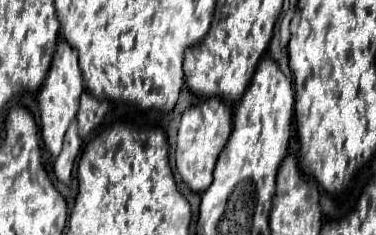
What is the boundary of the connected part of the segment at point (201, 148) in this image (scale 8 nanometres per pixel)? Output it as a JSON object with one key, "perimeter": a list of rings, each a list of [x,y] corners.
{"perimeter":[[[206,99],[200,105],[194,105],[182,113],[178,127],[178,147],[176,147],[176,169],[182,181],[194,191],[204,193],[210,187],[212,171],[218,161],[218,155],[226,147],[232,129],[232,111],[222,99]]]}

